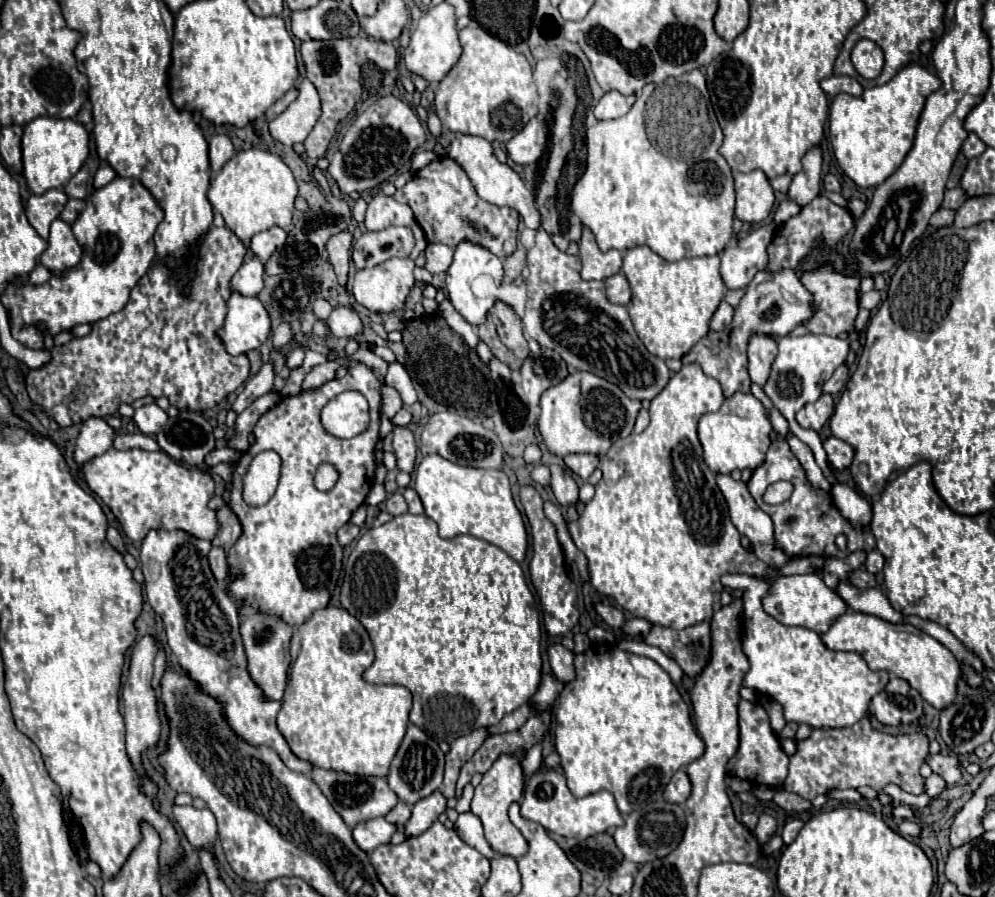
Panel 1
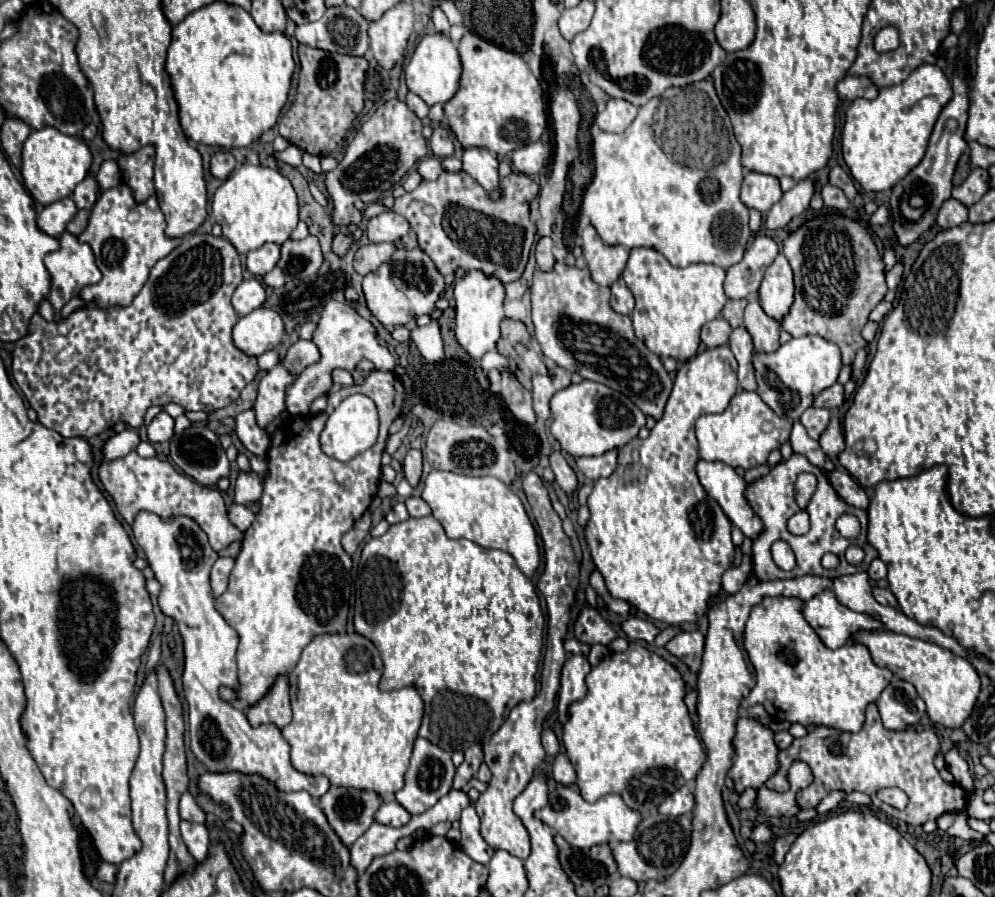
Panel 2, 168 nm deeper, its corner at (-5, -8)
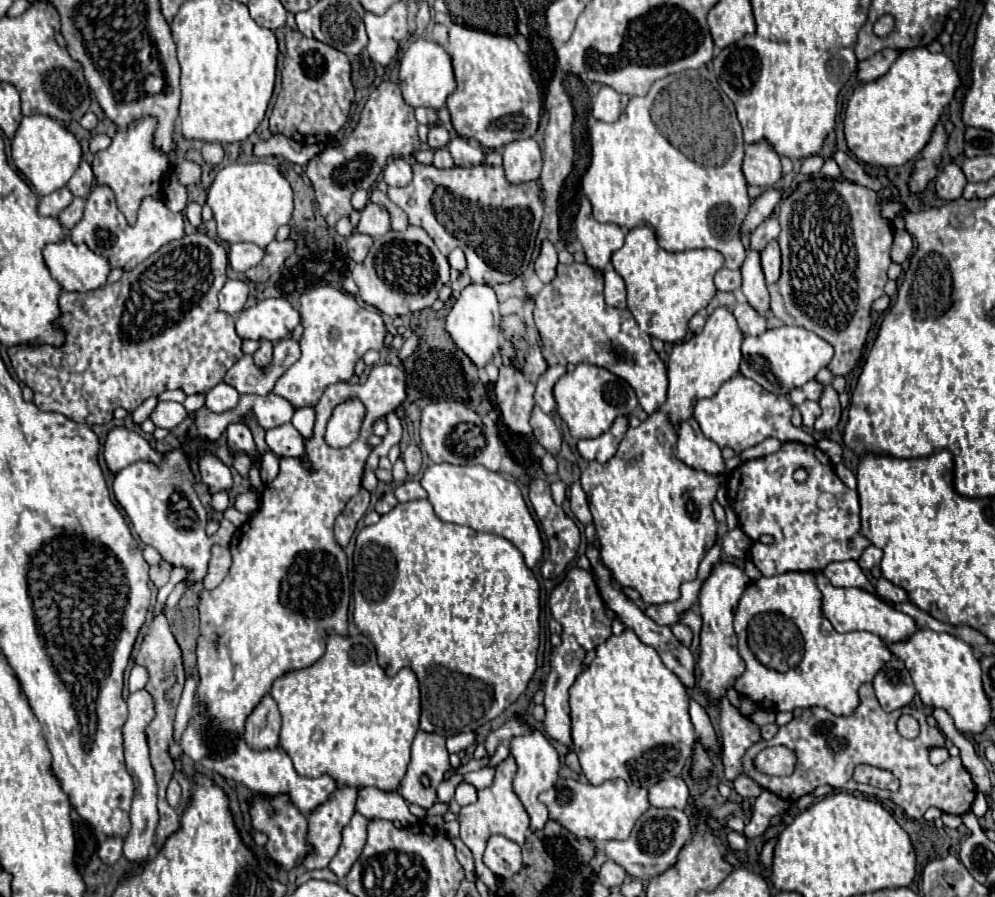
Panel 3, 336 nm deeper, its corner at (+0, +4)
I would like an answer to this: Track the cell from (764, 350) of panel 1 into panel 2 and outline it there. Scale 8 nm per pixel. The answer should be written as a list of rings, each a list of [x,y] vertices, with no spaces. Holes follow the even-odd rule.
[[[755,296],[745,308],[745,328],[753,336],[757,352],[773,352],[779,348],[779,322],[767,316]]]

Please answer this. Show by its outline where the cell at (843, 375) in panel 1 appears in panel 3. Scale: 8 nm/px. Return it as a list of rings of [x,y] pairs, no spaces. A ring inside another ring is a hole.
[[[810,380],[810,382],[806,382],[802,388],[796,388],[796,390],[792,390],[790,392],[790,398],[794,400],[794,404],[800,404],[800,402],[796,402],[798,398],[794,398],[794,392],[802,392],[802,400],[820,400],[820,396],[822,396],[822,390],[824,390],[824,384],[822,382],[818,382],[818,380]]]

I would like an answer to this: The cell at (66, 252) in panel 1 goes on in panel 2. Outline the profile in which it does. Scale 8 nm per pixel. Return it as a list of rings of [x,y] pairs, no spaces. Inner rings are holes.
[[[65,232],[61,238],[61,248],[47,254],[45,256],[45,266],[51,274],[51,294],[49,294],[49,302],[53,304],[55,308],[55,320],[59,320],[61,308],[75,296],[79,296],[79,292],[85,288],[85,286],[91,286],[91,284],[97,284],[101,280],[101,270],[95,266],[95,260],[93,260],[93,252],[89,248],[89,244],[81,244],[73,234]]]

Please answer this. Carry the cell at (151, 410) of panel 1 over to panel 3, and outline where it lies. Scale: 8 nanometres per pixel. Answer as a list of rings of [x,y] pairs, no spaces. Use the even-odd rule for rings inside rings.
[[[158,402],[158,406],[156,406],[154,412],[150,414],[150,420],[152,420],[156,426],[160,426],[160,428],[172,430],[172,428],[178,426],[186,416],[188,416],[188,412],[184,410],[182,404],[178,404],[178,402]]]

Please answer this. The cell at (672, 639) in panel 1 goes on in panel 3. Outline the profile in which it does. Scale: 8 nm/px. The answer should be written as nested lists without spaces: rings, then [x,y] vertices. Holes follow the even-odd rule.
[[[674,624],[674,626],[672,626],[672,632],[674,632],[674,636],[676,636],[686,648],[692,644],[692,636],[694,636],[694,634],[692,634],[692,630],[690,630],[688,626],[684,626],[684,624]]]

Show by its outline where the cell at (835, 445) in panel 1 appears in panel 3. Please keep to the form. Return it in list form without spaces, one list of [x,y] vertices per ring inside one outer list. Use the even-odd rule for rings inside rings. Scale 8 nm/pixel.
[[[830,384],[824,388],[824,394],[818,404],[822,408],[822,414],[814,422],[814,430],[818,432],[834,430],[840,422],[840,402],[838,402],[838,392]]]

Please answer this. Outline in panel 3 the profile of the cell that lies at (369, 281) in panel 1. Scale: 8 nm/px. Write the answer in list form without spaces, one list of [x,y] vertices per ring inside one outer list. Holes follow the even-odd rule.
[[[408,226],[404,232],[390,230],[376,238],[366,260],[352,270],[352,278],[366,304],[394,318],[432,306],[438,298],[438,290],[448,282],[448,268],[448,258],[438,252],[426,230]]]

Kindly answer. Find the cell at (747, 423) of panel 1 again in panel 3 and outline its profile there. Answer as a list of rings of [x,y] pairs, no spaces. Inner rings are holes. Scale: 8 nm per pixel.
[[[736,374],[726,384],[722,384],[722,388],[712,398],[696,402],[694,418],[708,440],[716,442],[720,448],[732,448],[736,454],[764,442],[766,438],[778,438],[780,442],[816,444],[816,440],[810,434],[806,434],[802,428],[792,426],[792,410],[794,408],[786,396],[766,392],[754,380]]]

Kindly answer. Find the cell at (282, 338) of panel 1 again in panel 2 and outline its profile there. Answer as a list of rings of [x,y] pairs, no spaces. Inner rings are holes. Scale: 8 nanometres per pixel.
[[[269,350],[269,352],[265,352],[265,354],[261,354],[259,358],[257,358],[257,366],[259,366],[259,370],[269,370],[269,368],[273,368],[275,364],[279,362],[279,354],[275,352],[275,350]]]

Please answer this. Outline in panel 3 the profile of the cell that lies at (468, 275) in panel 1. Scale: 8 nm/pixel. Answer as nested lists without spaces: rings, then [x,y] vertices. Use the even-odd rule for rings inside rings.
[[[468,284],[446,318],[446,330],[458,348],[478,366],[484,368],[500,348],[500,312],[496,292],[488,284]]]

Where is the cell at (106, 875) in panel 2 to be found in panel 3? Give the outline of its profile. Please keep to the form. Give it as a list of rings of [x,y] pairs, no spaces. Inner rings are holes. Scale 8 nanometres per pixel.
[[[106,838],[102,844],[100,844],[100,850],[98,850],[98,856],[104,864],[114,864],[120,856],[122,856],[122,838]]]

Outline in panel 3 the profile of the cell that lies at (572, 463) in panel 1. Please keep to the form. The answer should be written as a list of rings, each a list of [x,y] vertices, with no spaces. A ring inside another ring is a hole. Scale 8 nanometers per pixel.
[[[616,418],[612,428],[602,434],[600,438],[594,438],[594,440],[580,440],[578,442],[578,452],[584,460],[600,460],[600,462],[606,462],[608,458],[614,456],[624,432],[628,428],[628,420],[626,418]]]

